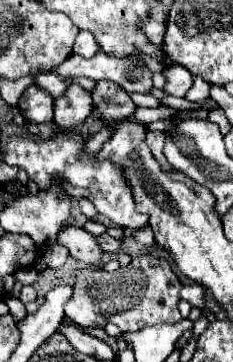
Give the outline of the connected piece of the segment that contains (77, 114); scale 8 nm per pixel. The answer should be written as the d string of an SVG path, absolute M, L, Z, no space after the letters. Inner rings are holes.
M71 84L63 96L55 98L55 124L65 130L75 130L93 112L91 92Z

